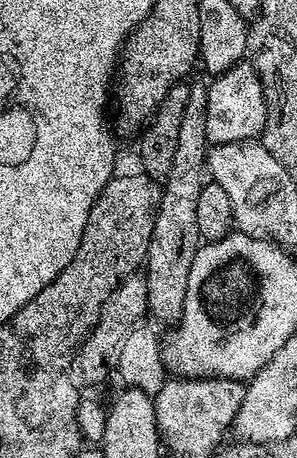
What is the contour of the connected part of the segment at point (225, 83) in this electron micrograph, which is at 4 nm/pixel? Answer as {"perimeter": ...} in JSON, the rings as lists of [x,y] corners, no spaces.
{"perimeter":[[[238,63],[208,84],[206,134],[209,145],[229,144],[243,140],[255,141],[263,137],[267,117],[268,103],[264,97],[264,87],[251,63]]]}

